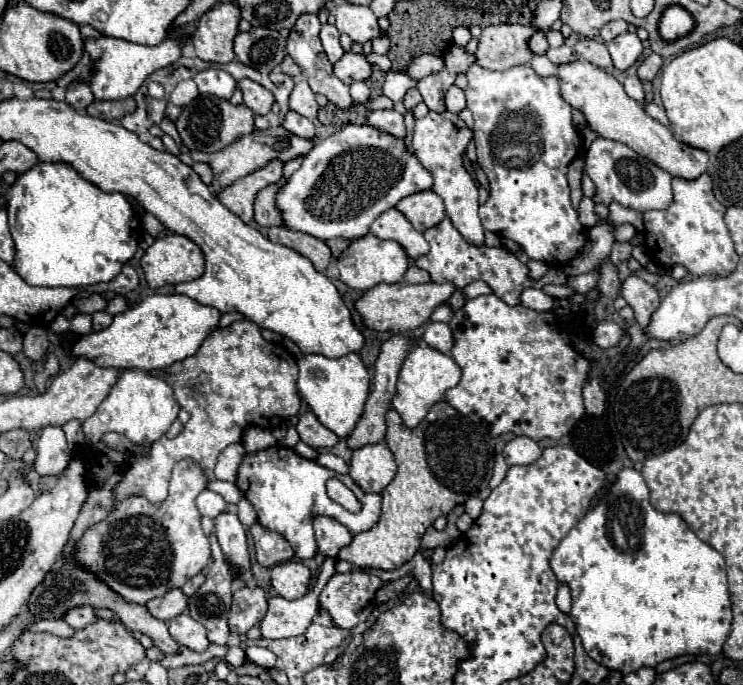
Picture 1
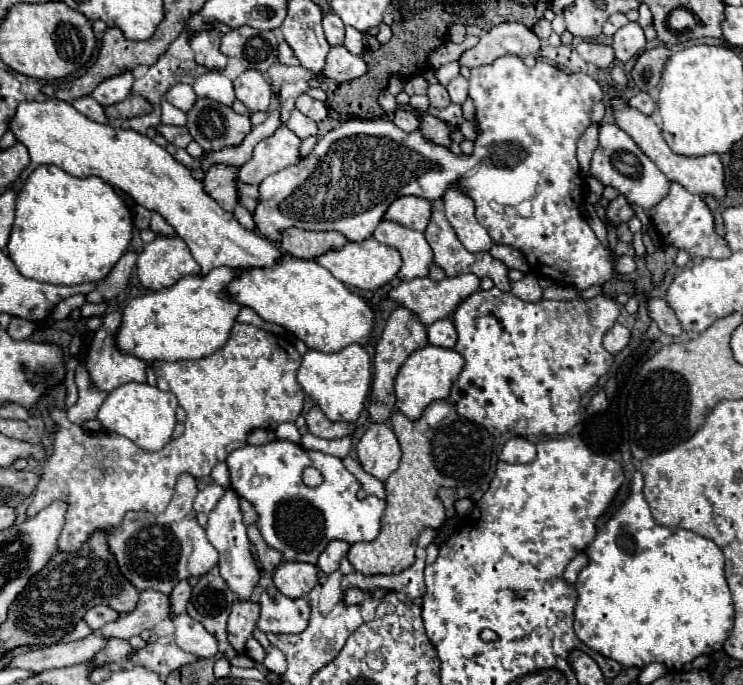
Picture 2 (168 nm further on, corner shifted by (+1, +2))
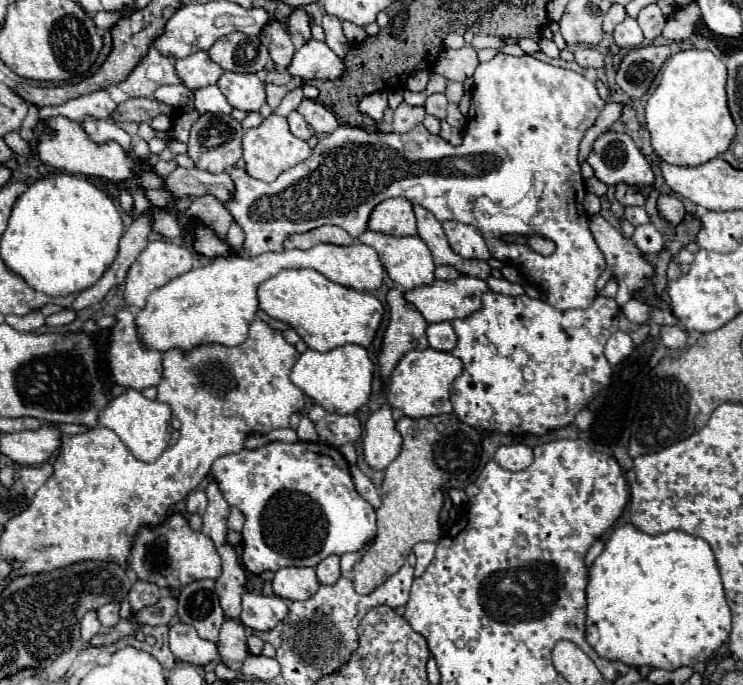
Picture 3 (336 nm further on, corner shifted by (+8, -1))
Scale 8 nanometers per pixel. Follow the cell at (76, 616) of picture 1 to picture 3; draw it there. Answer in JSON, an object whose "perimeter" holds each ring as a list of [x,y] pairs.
{"perimeter":[[[108,603],[108,605],[102,605],[100,609],[96,609],[96,615],[98,615],[98,621],[102,623],[102,627],[112,627],[120,621],[118,609],[120,609],[118,603]]]}

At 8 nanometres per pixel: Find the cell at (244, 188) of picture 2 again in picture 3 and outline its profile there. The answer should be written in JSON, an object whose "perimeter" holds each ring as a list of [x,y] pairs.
{"perimeter":[[[178,167],[164,179],[164,185],[176,197],[200,197],[204,193],[210,193],[222,203],[226,203],[228,197],[232,197],[234,193],[234,181],[232,181],[232,191],[230,191],[230,181],[232,179],[228,173],[208,173],[198,167],[194,169]]]}

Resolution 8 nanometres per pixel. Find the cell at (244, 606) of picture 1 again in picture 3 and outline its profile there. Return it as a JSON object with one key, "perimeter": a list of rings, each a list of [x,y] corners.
{"perimeter":[[[226,619],[220,629],[220,641],[218,651],[222,657],[222,663],[230,669],[242,669],[242,661],[248,657],[246,647],[246,629],[236,619]]]}

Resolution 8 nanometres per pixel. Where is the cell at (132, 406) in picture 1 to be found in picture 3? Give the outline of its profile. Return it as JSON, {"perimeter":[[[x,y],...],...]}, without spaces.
{"perimeter":[[[128,389],[120,397],[112,399],[104,411],[100,411],[98,425],[114,431],[122,439],[122,443],[132,451],[132,455],[138,457],[140,461],[156,461],[164,449],[176,445],[176,441],[170,443],[174,431],[178,431],[180,439],[180,428],[175,430],[171,427],[172,417],[176,415],[172,413],[172,407],[168,403],[150,401],[140,391]]]}

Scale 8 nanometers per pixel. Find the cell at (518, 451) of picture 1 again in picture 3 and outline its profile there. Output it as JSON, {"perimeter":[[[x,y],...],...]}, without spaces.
{"perimeter":[[[504,445],[498,447],[494,461],[508,471],[522,471],[532,463],[532,449],[526,445]]]}

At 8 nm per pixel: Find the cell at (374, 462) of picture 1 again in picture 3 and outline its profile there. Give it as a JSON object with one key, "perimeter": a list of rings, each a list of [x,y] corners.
{"perimeter":[[[390,407],[374,411],[364,425],[364,461],[374,471],[384,471],[400,453],[402,437],[394,427]]]}

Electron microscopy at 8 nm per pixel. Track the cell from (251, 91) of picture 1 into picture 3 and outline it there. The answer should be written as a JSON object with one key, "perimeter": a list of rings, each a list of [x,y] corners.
{"perimeter":[[[226,71],[218,83],[220,91],[234,109],[240,111],[260,111],[266,101],[264,83],[254,73],[230,73]]]}

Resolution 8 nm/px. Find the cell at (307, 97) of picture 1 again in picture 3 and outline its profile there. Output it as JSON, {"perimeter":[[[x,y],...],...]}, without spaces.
{"perimeter":[[[304,99],[298,107],[298,113],[306,119],[306,123],[320,135],[326,135],[326,133],[332,133],[340,123],[338,119],[334,117],[332,111],[328,111],[322,103],[318,101],[310,101],[310,99]]]}

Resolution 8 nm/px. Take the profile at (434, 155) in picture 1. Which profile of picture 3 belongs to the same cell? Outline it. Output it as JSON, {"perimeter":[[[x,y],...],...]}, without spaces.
{"perimeter":[[[444,221],[442,223],[450,247],[464,259],[490,259],[490,251],[484,245],[482,233],[472,225],[462,225],[458,221]]]}

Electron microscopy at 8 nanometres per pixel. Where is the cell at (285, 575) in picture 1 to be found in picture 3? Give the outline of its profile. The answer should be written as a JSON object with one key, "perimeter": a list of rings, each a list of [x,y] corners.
{"perimeter":[[[284,567],[284,569],[278,569],[272,579],[274,593],[290,601],[302,601],[312,597],[318,585],[320,583],[312,567]]]}

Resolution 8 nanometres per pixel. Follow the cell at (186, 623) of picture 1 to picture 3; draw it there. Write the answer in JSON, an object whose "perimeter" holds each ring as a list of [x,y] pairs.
{"perimeter":[[[174,623],[170,627],[170,651],[186,663],[192,665],[208,665],[218,659],[218,649],[212,641],[200,639],[192,625]]]}

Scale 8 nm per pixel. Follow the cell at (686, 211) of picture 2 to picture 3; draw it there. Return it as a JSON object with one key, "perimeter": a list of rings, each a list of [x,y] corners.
{"perimeter":[[[662,193],[658,197],[658,213],[664,221],[668,221],[670,225],[680,225],[684,221],[684,215],[686,215],[686,207],[680,199],[676,199],[674,195],[668,195],[668,193]]]}

